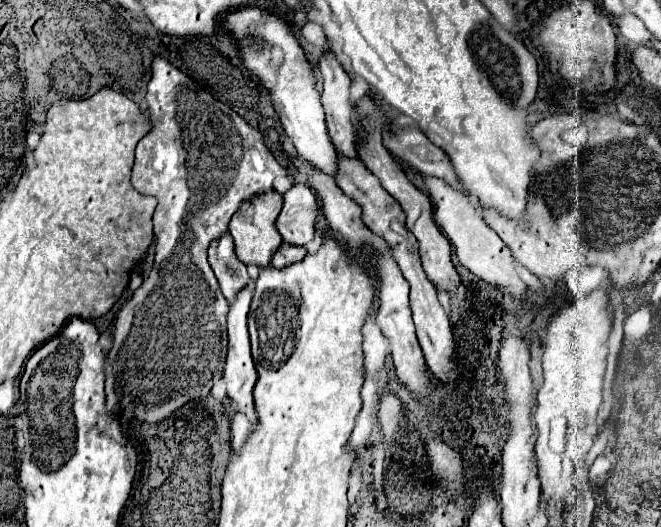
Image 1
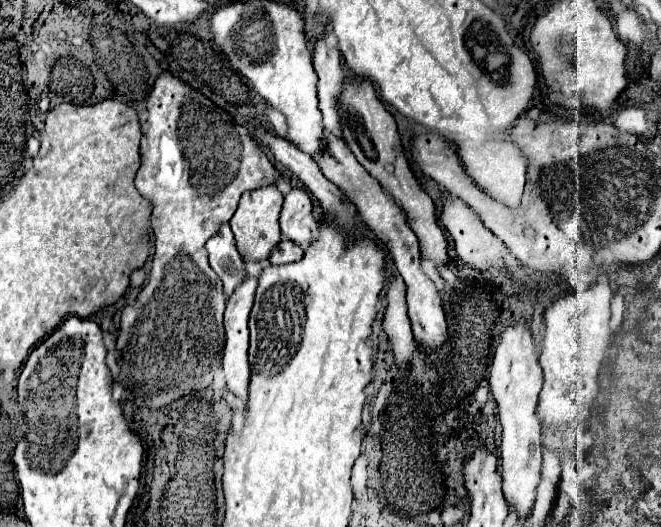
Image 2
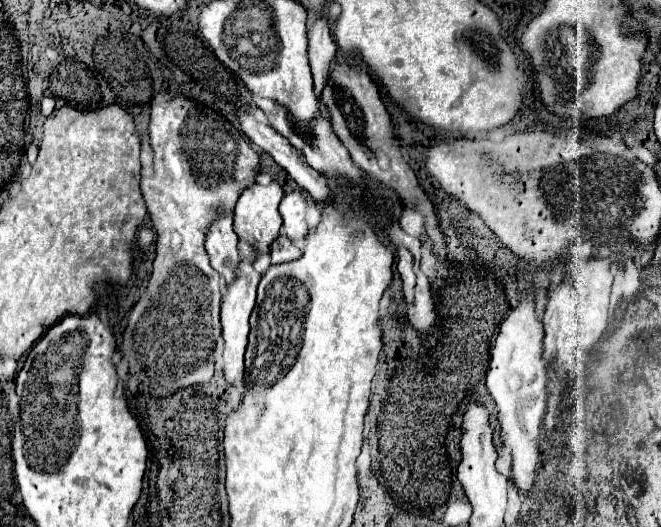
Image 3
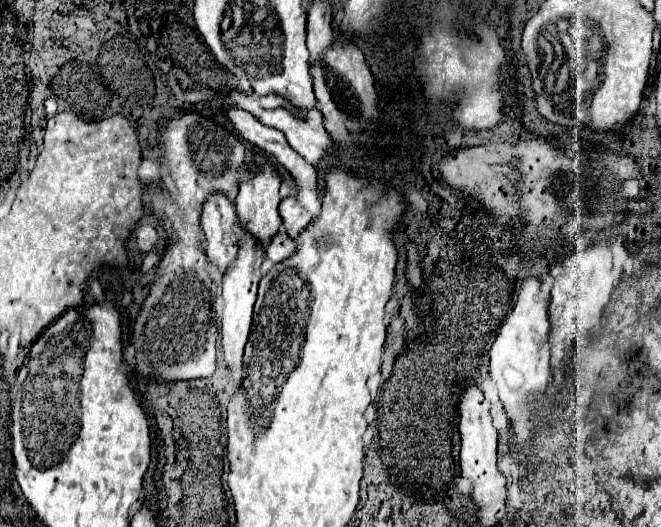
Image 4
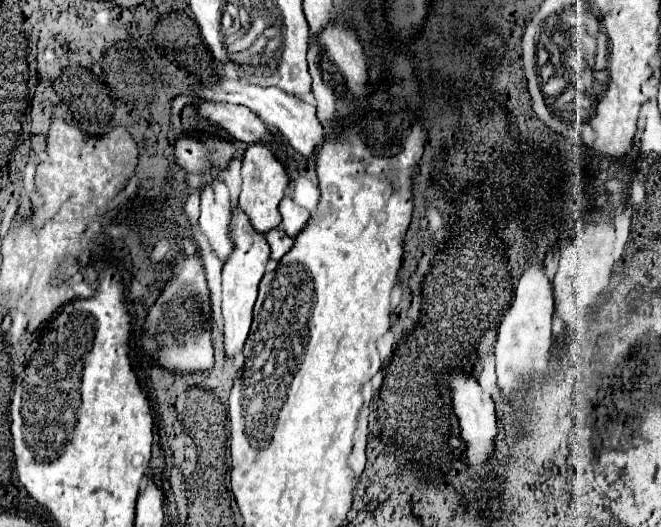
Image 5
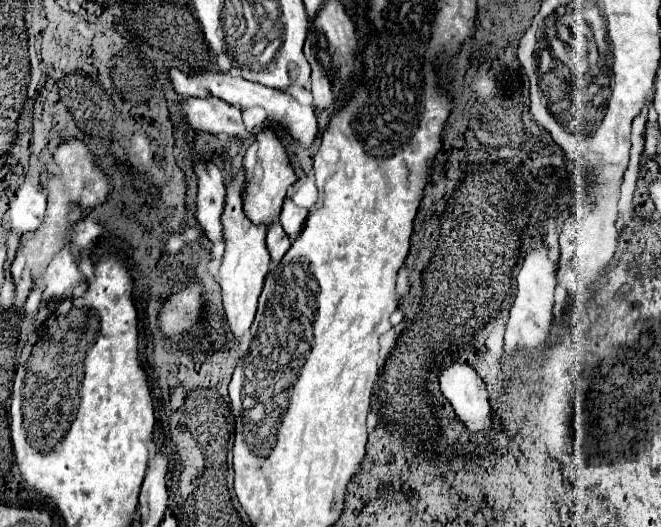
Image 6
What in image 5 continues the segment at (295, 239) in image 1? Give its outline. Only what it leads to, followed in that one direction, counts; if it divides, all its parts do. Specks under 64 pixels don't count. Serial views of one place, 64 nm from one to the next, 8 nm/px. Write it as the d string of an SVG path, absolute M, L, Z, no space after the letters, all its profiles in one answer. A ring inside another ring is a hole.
M284 198L280 202L280 214L282 214L282 230L294 238L310 220L310 212L302 206L298 206L292 198Z

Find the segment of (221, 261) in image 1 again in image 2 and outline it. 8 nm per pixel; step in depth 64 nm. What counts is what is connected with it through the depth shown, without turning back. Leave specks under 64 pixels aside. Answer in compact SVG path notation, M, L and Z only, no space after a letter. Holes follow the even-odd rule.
M224 224L220 232L212 236L212 240L208 240L206 250L210 254L212 270L220 276L224 284L224 294L232 296L232 292L236 290L236 284L244 282L246 270L244 270L244 260L236 250L234 234L228 224Z

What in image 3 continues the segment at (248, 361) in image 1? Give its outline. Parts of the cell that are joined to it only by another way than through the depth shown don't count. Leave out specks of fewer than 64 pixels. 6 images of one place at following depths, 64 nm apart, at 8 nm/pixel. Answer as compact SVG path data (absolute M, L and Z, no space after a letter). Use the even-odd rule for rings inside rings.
M254 254L244 258L240 262L240 272L236 276L236 280L226 286L224 290L224 300L222 300L222 338L224 338L224 376L226 376L226 382L230 386L236 386L236 384L242 384L244 382L244 352L246 352L246 344L248 344L248 318L250 318L250 312L254 308L254 302L256 302L256 286L260 282L260 274L252 268L252 262L254 262Z

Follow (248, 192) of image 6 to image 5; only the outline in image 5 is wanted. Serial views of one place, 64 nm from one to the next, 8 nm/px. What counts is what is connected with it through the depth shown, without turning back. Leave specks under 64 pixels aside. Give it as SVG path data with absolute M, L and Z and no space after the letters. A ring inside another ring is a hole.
M254 144L246 150L244 164L242 164L242 192L240 192L238 206L246 216L250 216L250 224L256 232L266 234L280 226L278 204L284 196L286 184L288 184L288 174L270 148L264 148L264 144L258 146Z

